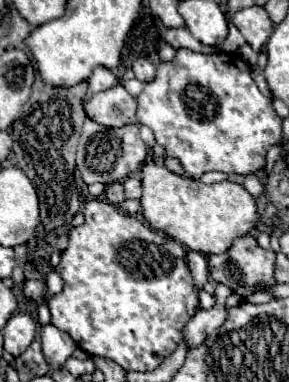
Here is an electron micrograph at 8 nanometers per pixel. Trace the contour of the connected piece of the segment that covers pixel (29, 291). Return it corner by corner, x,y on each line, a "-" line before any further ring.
32,279
30,281
24,281
24,295
28,299
40,301
44,297
44,293
46,293
46,287
44,287
42,281
32,281

